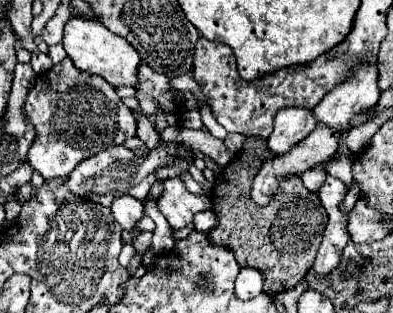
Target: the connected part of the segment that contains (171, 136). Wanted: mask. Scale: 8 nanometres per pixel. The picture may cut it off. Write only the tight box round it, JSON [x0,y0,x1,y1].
[160,128,234,166]

